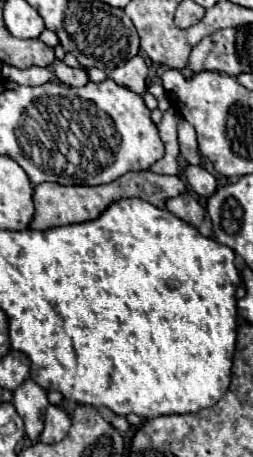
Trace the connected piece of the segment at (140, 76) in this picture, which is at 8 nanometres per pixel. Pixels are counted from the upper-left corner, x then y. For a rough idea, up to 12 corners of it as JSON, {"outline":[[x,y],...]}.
{"outline":[[135,56],[109,78],[135,94],[147,90],[147,64]]}

